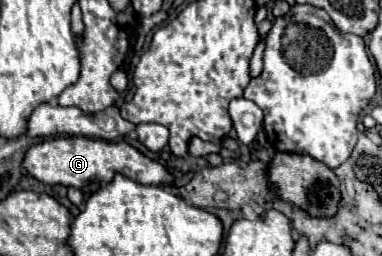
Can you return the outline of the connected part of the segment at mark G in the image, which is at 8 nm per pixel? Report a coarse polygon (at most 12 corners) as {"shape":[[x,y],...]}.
{"shape":[[54,137],[30,147],[24,169],[42,183],[144,185],[174,175],[130,143]]}

